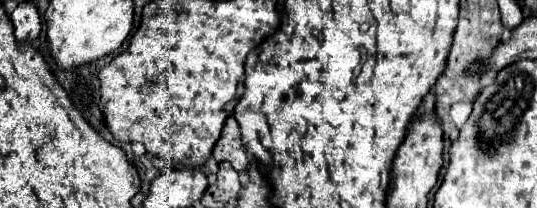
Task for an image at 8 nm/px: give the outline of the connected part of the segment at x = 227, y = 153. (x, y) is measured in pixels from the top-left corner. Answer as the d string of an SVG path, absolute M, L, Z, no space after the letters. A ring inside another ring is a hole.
M229 116L229 120L225 120L225 128L221 132L221 138L213 148L213 158L217 162L223 162L223 160L231 162L237 172L241 172L249 166L249 152L243 146L241 130L239 130L235 116Z

